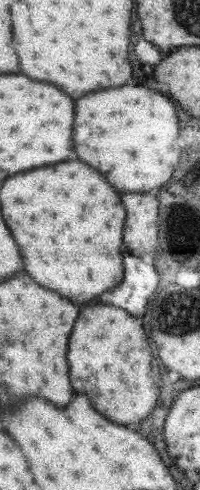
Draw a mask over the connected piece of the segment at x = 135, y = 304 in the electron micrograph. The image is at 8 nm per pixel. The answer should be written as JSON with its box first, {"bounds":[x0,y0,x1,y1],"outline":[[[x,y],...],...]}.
{"bounds":[98,255,158,317],"outline":[[[124,255],[122,263],[124,263],[122,283],[116,289],[106,291],[104,295],[98,295],[98,301],[104,305],[116,305],[124,309],[128,315],[140,317],[148,303],[148,297],[154,293],[158,285],[158,273],[150,265],[146,265],[144,259],[140,261],[130,255]]]}

